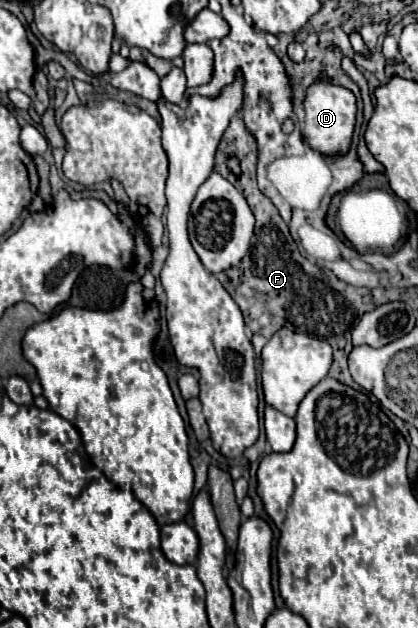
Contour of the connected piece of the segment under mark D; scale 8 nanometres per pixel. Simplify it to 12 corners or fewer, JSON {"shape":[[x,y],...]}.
{"shape":[[317,82],[305,98],[303,140],[349,150],[355,96]]}

